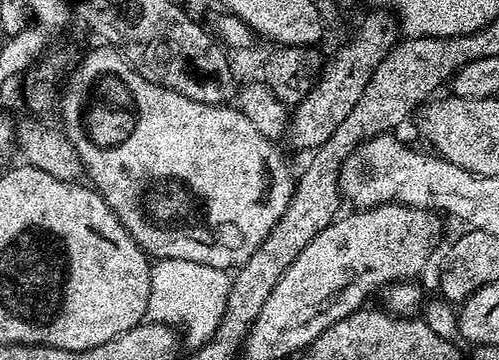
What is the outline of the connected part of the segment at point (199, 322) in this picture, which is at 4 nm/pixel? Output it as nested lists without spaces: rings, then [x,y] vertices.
[[[160,259],[151,269],[147,316],[156,324],[184,324],[191,336],[212,336],[225,314],[230,289],[231,280],[222,268],[188,260]]]

